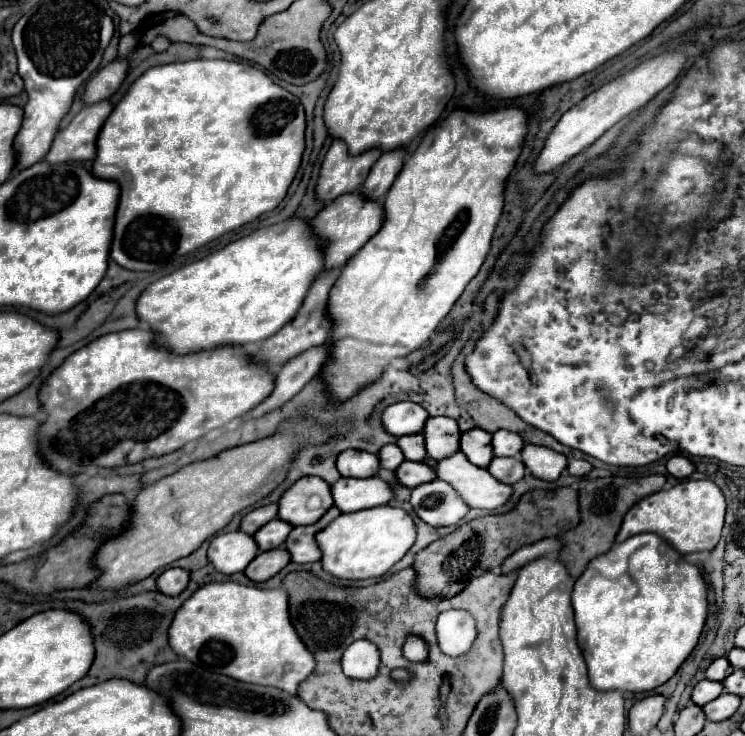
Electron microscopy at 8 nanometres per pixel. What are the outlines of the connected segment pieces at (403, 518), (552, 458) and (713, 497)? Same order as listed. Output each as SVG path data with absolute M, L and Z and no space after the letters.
M375 506L351 514L339 514L323 530L317 532L317 546L321 550L321 566L325 572L345 580L365 580L383 576L391 566L405 556L415 542L415 524L401 508Z
M527 444L521 452L525 468L539 480L557 480L567 466L567 458L545 446Z
M683 480L669 490L659 490L633 504L625 514L615 542L623 542L641 532L655 532L665 538L679 554L713 550L721 538L725 522L725 496L711 480Z

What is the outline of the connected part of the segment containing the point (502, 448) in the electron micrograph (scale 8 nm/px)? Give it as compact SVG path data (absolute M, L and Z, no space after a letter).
M497 430L497 432L493 432L491 446L493 446L495 456L515 456L517 458L523 448L523 440L515 432Z

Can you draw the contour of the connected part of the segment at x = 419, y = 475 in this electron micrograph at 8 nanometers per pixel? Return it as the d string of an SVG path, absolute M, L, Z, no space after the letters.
M403 462L397 470L395 470L397 480L407 486L407 488L415 488L423 482L435 480L435 472L433 468L427 468L425 462Z

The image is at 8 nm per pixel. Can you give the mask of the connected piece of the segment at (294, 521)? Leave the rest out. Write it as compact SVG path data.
M315 476L299 478L291 488L283 492L277 506L279 520L285 520L291 526L315 524L323 512L333 506L331 488L327 482Z

